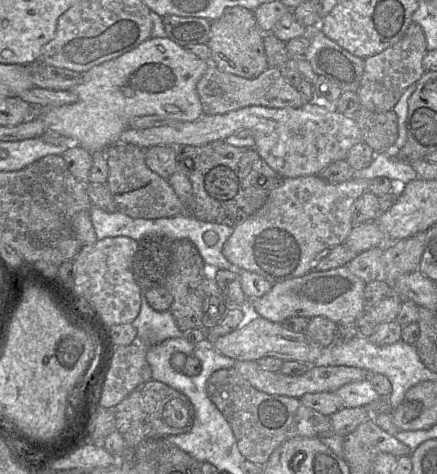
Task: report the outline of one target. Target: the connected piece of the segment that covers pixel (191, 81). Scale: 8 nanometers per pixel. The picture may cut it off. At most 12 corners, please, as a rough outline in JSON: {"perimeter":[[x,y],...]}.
{"perimeter":[[168,37],[82,73],[77,101],[39,108],[87,149],[134,117],[194,121],[210,65]]}

